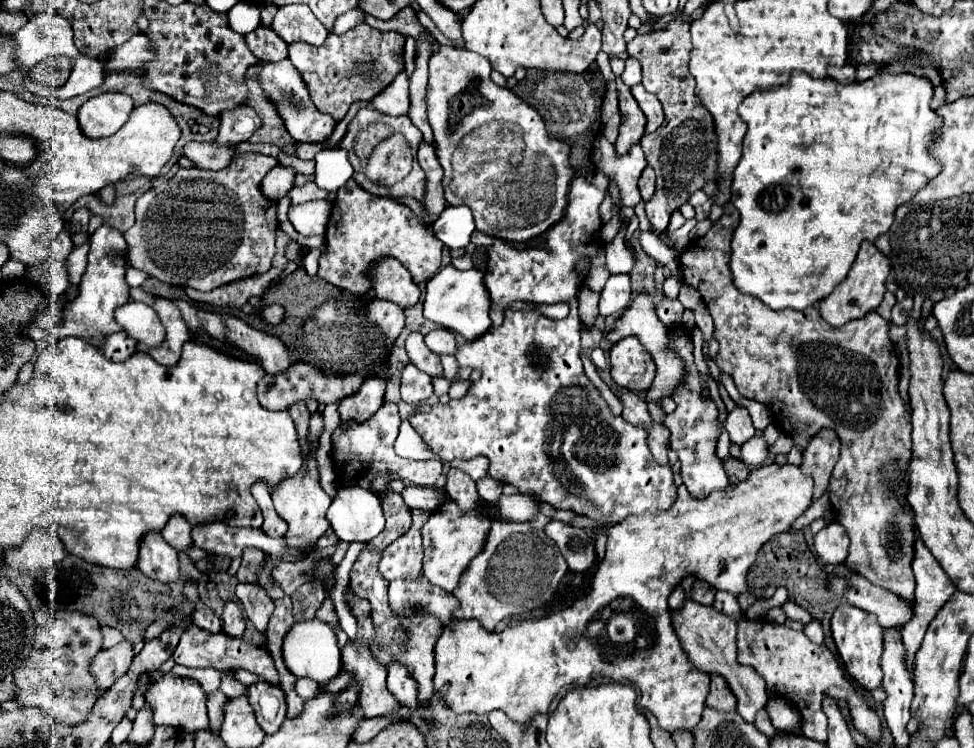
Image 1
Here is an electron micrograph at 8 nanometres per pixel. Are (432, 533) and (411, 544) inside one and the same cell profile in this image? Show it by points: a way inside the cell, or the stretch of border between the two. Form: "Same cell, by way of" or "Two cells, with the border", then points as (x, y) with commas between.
Two cells, with the border (431, 512), (429, 520), (421, 527), (422, 546), (424, 549), (422, 572), (433, 585), (437, 585), (437, 587), (452, 593)

